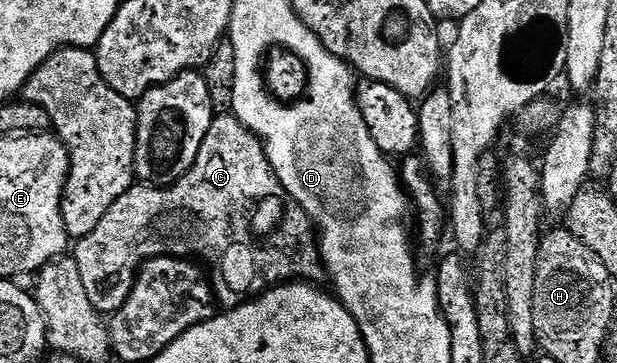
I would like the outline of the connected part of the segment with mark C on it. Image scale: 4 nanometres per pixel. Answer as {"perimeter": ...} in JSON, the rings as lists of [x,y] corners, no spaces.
{"perimeter":[[[220,113],[213,118],[194,165],[177,183],[169,187],[134,185],[122,193],[114,205],[110,205],[106,217],[98,221],[98,229],[75,240],[74,251],[75,247],[74,258],[78,274],[82,277],[82,286],[86,289],[86,297],[90,299],[90,305],[94,305],[94,309],[104,317],[111,317],[120,310],[132,292],[130,276],[139,271],[141,263],[146,259],[156,259],[159,255],[201,255],[208,262],[206,274],[215,298],[224,309],[239,307],[242,297],[259,292],[269,285],[316,281],[312,279],[322,275],[318,236],[311,219],[297,203],[286,198],[283,185],[276,179],[276,174],[264,156],[263,143],[231,113]]]}

